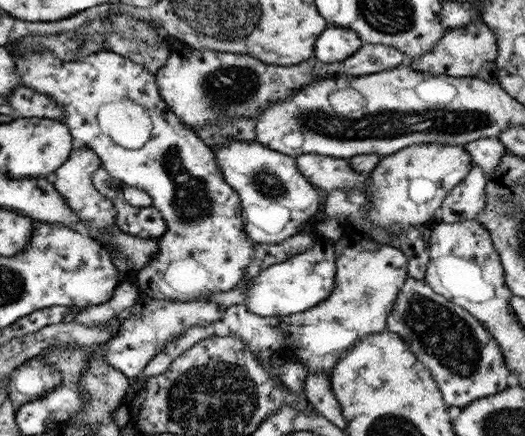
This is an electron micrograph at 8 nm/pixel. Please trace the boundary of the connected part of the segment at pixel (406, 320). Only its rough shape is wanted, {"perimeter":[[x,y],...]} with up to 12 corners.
{"perimeter":[[407,276],[387,331],[447,407],[509,387],[493,336]]}

